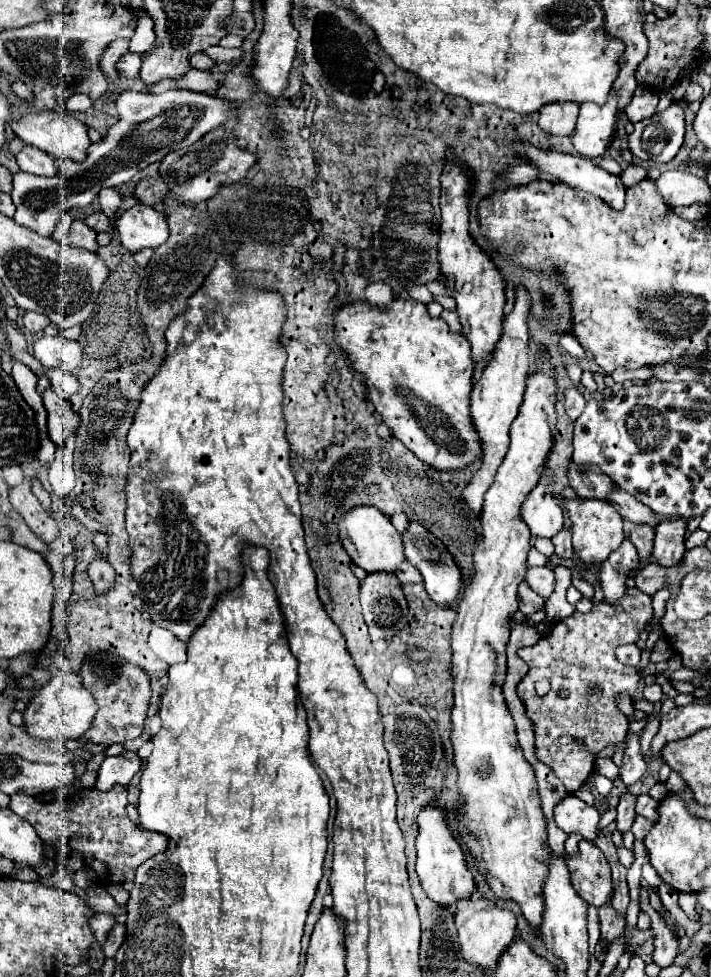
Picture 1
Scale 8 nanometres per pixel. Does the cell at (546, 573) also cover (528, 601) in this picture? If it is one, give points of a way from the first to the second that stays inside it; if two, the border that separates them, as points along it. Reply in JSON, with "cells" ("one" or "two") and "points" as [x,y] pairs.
{"cells":"two","points":[[525,579],[529,583],[529,586],[531,586],[532,591],[537,592],[537,594],[539,594],[540,597],[543,597],[546,601]]}

